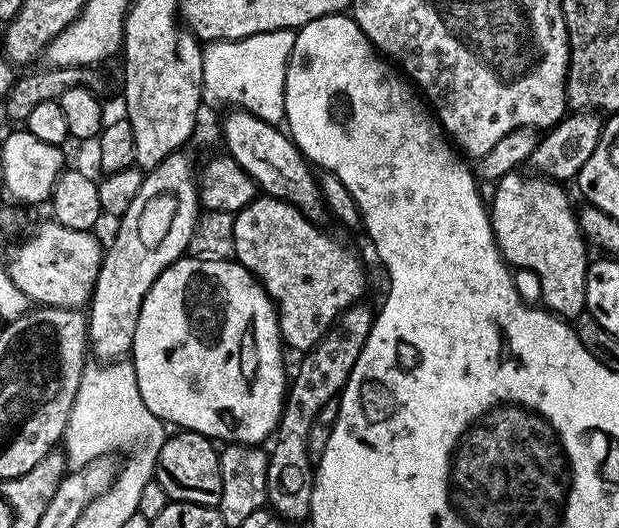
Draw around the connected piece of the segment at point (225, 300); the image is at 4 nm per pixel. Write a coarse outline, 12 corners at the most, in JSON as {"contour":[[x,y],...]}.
{"contour":[[237,260],[173,261],[132,360],[163,423],[261,446],[288,369]]}

